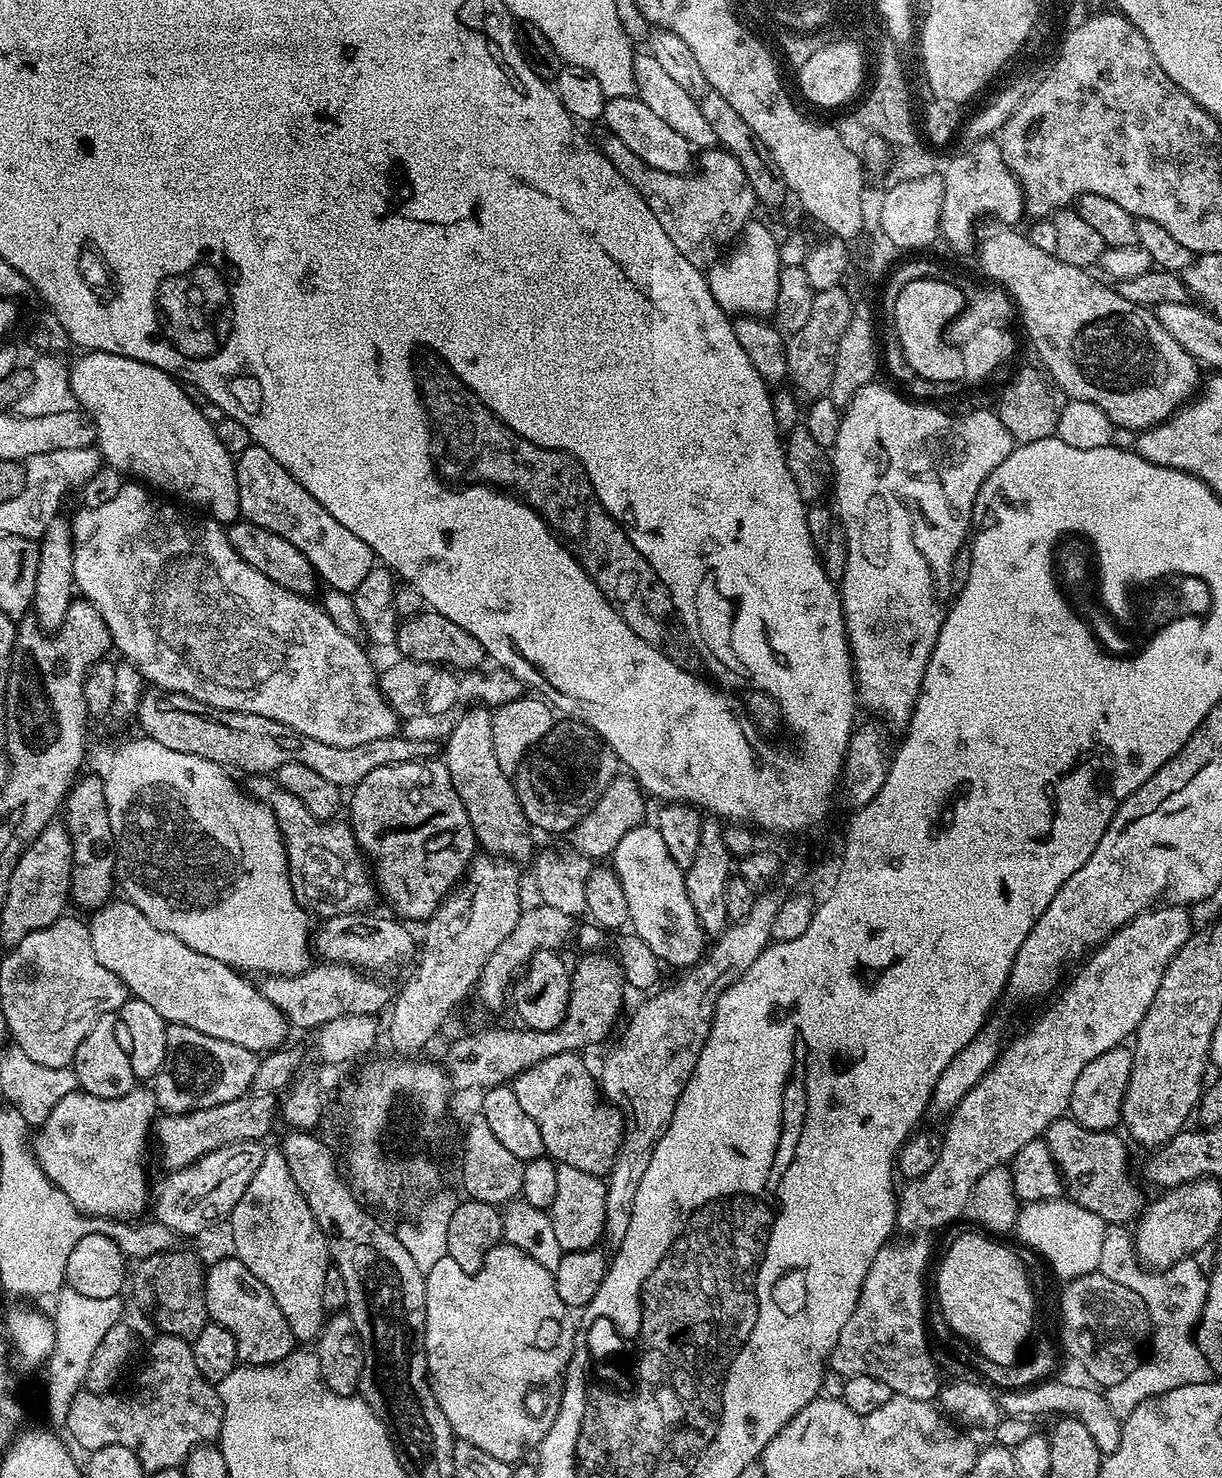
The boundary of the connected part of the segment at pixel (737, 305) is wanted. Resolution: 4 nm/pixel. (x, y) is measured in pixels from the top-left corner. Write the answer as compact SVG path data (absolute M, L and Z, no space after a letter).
M759 218L749 220L738 239L727 249L719 262L706 270L710 294L723 312L768 318L775 313L778 302L781 247L776 244L769 225Z

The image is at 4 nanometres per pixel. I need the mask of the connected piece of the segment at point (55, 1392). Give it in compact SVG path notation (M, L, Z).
M63 1287L55 1295L54 1314L52 1321L55 1326L55 1346L48 1357L44 1371L44 1410L53 1429L63 1429L69 1418L70 1402L81 1391L86 1381L90 1358L98 1342L106 1332L121 1321L122 1300L114 1298L91 1298L86 1294L79 1294L73 1288Z

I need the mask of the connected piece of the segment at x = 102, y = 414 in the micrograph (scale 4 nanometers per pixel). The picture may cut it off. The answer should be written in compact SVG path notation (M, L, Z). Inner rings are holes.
M90 351L80 354L70 364L68 378L77 405L96 426L95 446L100 449L107 467L117 468L153 489L161 488L156 489L161 493L177 492L186 503L193 504L196 508L205 508L208 511L205 513L219 524L227 526L236 523L240 516L236 461L226 446L218 442L215 423L204 417L205 409L194 406L186 398L181 381L169 372L134 358L126 358L122 354Z

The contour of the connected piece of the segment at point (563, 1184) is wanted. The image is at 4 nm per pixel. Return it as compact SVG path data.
M556 1164L558 1187L554 1193L554 1202L547 1209L550 1222L553 1223L555 1237L558 1238L563 1253L581 1252L597 1247L605 1239L607 1186L601 1177L578 1170L578 1166Z

